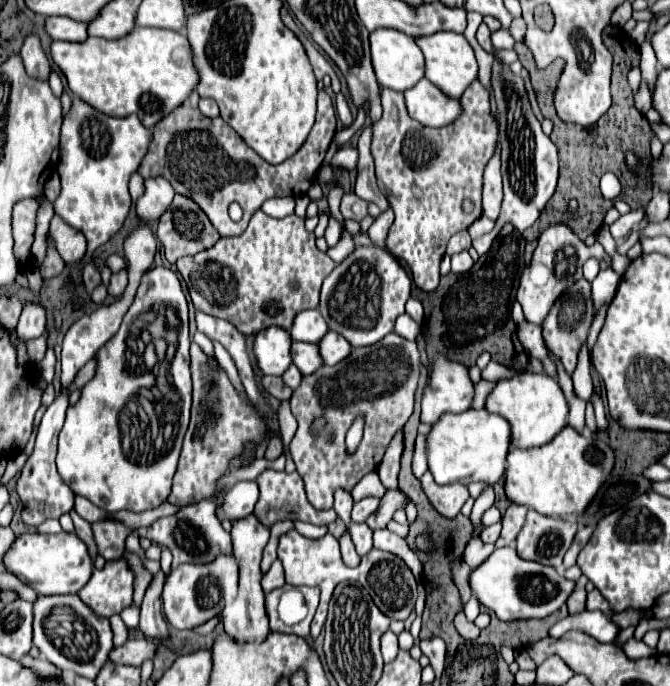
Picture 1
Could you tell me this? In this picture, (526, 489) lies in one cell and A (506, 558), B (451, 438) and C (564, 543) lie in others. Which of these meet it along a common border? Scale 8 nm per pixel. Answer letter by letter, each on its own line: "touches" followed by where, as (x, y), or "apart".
A: apart
B: touches (506, 463)
C: touches (550, 515)

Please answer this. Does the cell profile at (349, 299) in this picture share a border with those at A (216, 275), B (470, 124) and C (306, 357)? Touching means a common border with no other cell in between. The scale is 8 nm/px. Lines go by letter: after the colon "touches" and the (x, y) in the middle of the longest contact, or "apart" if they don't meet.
A: touches (322, 283)
B: touches (410, 277)
C: apart

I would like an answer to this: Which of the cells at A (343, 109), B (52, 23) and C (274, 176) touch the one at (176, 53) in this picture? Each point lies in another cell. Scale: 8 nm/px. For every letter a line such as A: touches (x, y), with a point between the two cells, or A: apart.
A: apart
B: touches (71, 41)
C: touches (169, 114)

